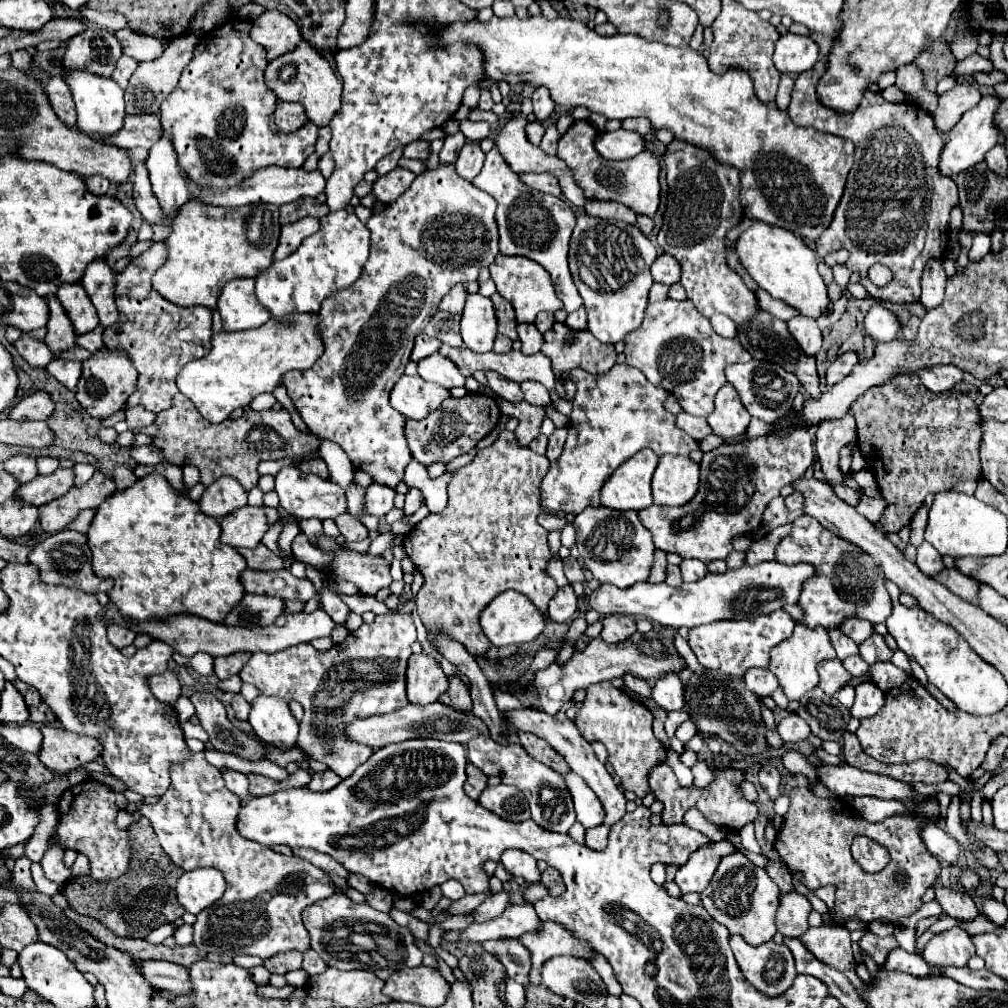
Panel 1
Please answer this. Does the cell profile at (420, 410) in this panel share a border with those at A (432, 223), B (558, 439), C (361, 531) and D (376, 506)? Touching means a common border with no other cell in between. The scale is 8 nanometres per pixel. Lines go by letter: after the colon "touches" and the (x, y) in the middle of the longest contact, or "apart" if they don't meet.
A: touches (390, 403)
B: apart
C: apart
D: apart

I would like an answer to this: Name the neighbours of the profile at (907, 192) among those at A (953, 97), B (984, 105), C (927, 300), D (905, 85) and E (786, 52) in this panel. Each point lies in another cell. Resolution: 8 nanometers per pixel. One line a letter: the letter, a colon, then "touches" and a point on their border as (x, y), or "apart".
A: touches (935, 125)
B: touches (939, 159)
C: touches (922, 275)
D: touches (920, 105)
E: touches (808, 69)

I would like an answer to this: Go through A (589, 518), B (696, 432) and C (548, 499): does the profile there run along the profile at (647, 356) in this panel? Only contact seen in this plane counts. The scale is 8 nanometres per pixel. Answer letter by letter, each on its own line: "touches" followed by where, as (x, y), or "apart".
A: apart
B: touches (693, 414)
C: touches (647, 378)

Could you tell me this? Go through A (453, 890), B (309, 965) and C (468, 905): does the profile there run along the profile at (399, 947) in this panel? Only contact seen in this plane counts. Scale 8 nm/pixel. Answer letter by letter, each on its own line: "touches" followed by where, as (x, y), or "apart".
A: apart
B: touches (319, 955)
C: apart

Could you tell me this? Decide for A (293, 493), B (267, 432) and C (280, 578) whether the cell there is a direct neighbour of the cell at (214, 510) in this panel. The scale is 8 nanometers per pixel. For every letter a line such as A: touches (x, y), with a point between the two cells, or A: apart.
A: apart
B: touches (232, 478)
C: apart

